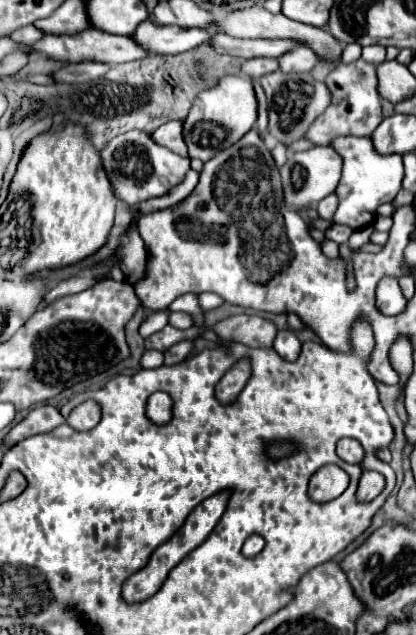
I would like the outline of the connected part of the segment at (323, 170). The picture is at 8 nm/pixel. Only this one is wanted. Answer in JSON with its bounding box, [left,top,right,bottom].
[278,147,340,211]

